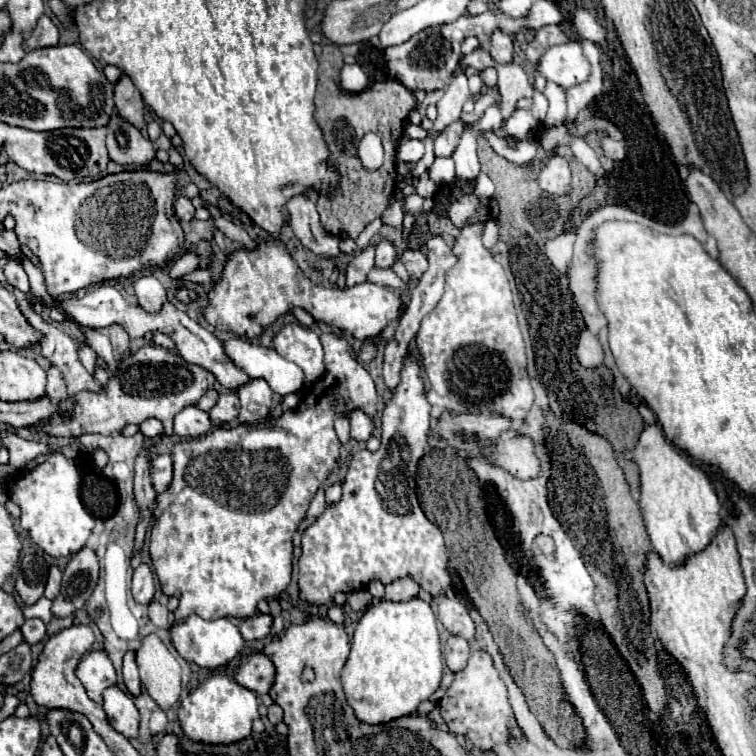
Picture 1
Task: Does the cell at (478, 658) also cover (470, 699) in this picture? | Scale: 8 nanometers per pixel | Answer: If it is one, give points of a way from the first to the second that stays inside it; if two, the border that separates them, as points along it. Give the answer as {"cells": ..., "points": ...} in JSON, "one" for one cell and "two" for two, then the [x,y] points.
{"cells":"one","points":[[475,680]]}

